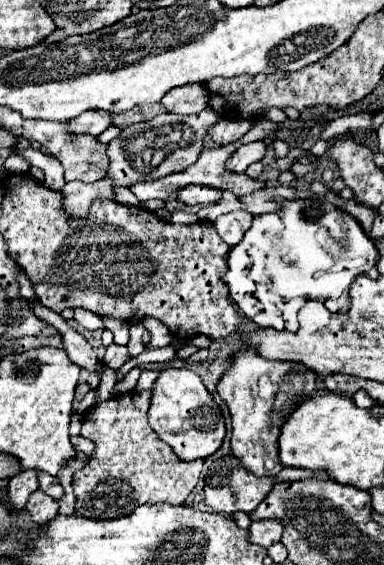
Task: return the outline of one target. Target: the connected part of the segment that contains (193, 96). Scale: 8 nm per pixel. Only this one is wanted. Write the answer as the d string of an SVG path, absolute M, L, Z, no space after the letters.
M183 85L181 89L169 91L163 101L167 111L179 113L179 115L189 115L203 111L207 107L207 91L201 85Z

